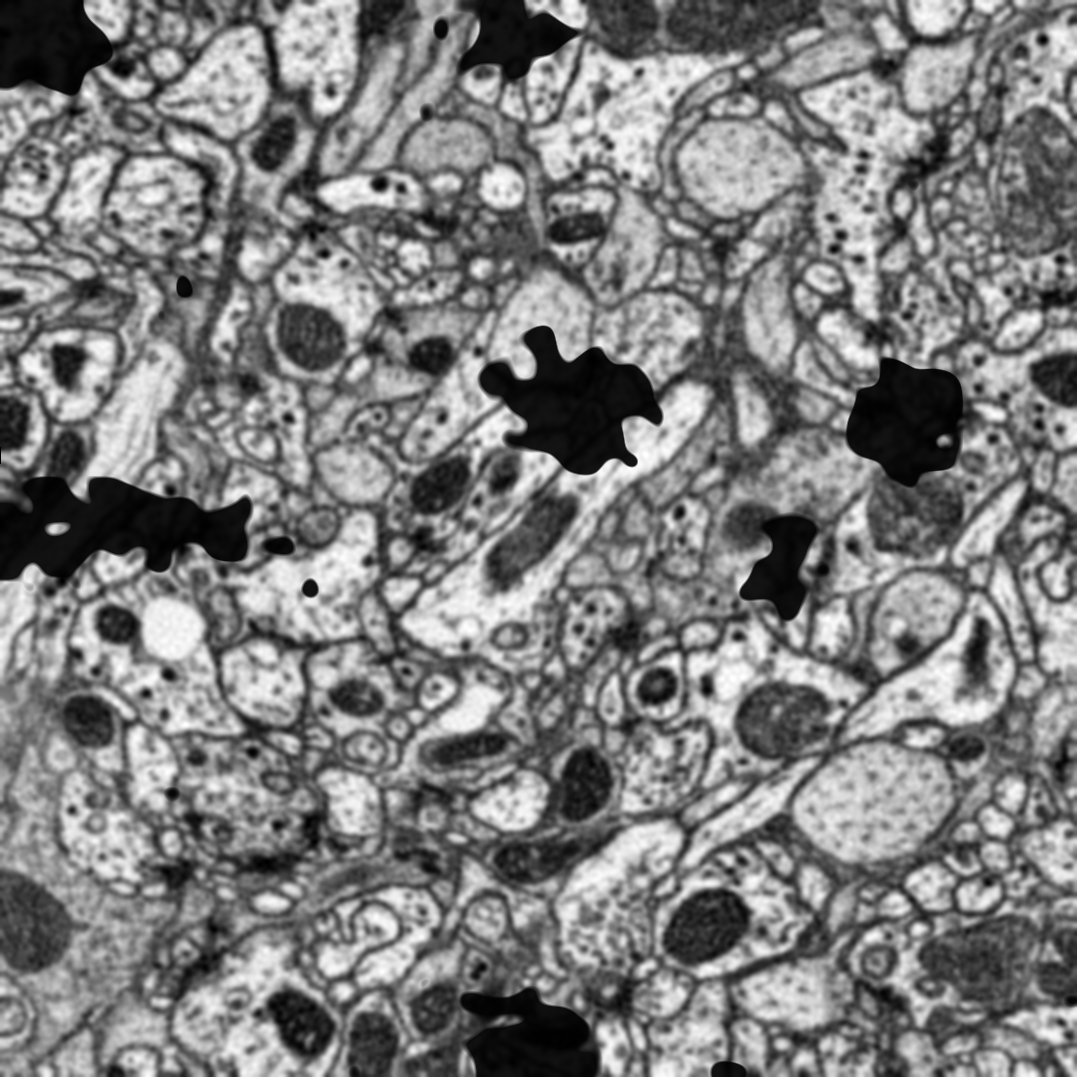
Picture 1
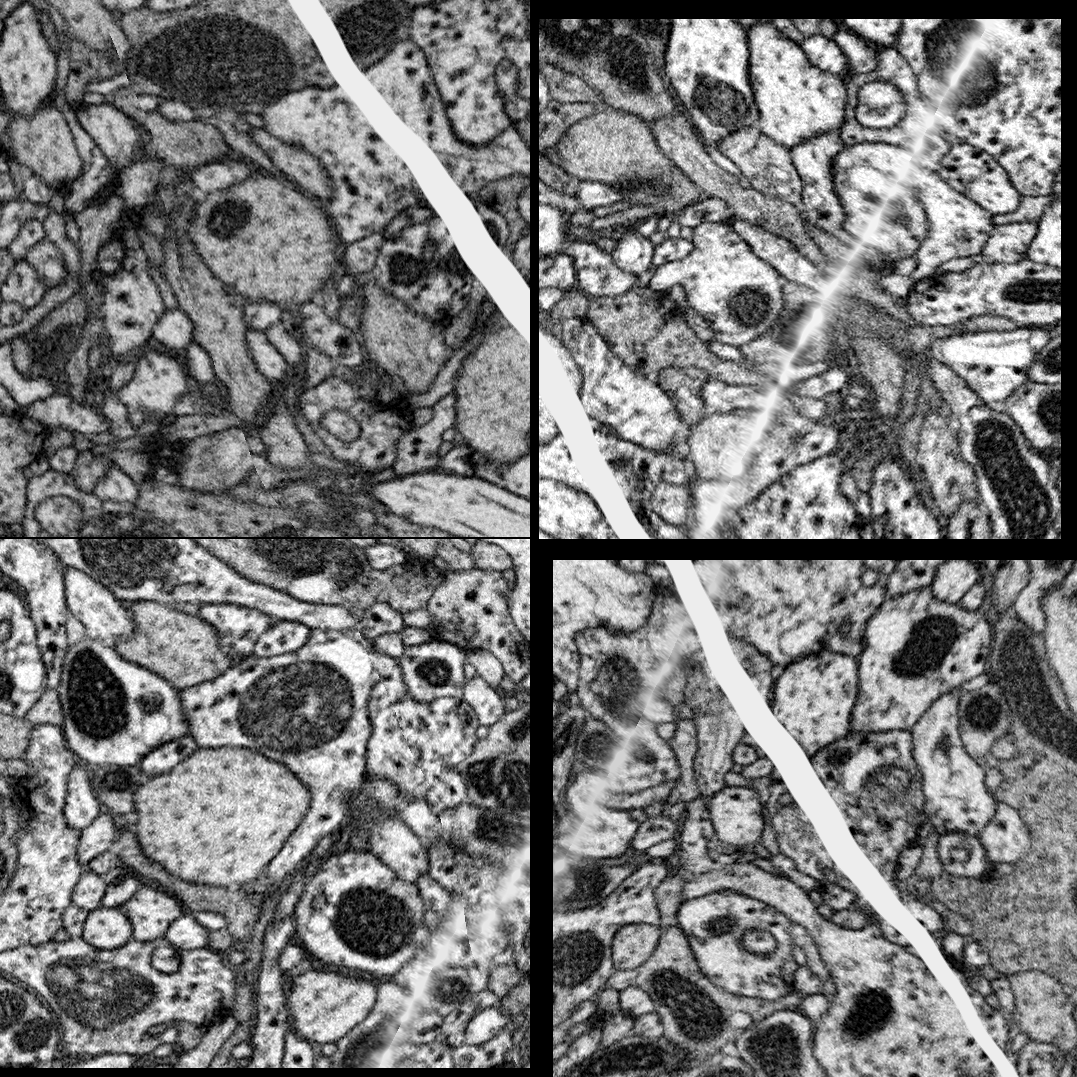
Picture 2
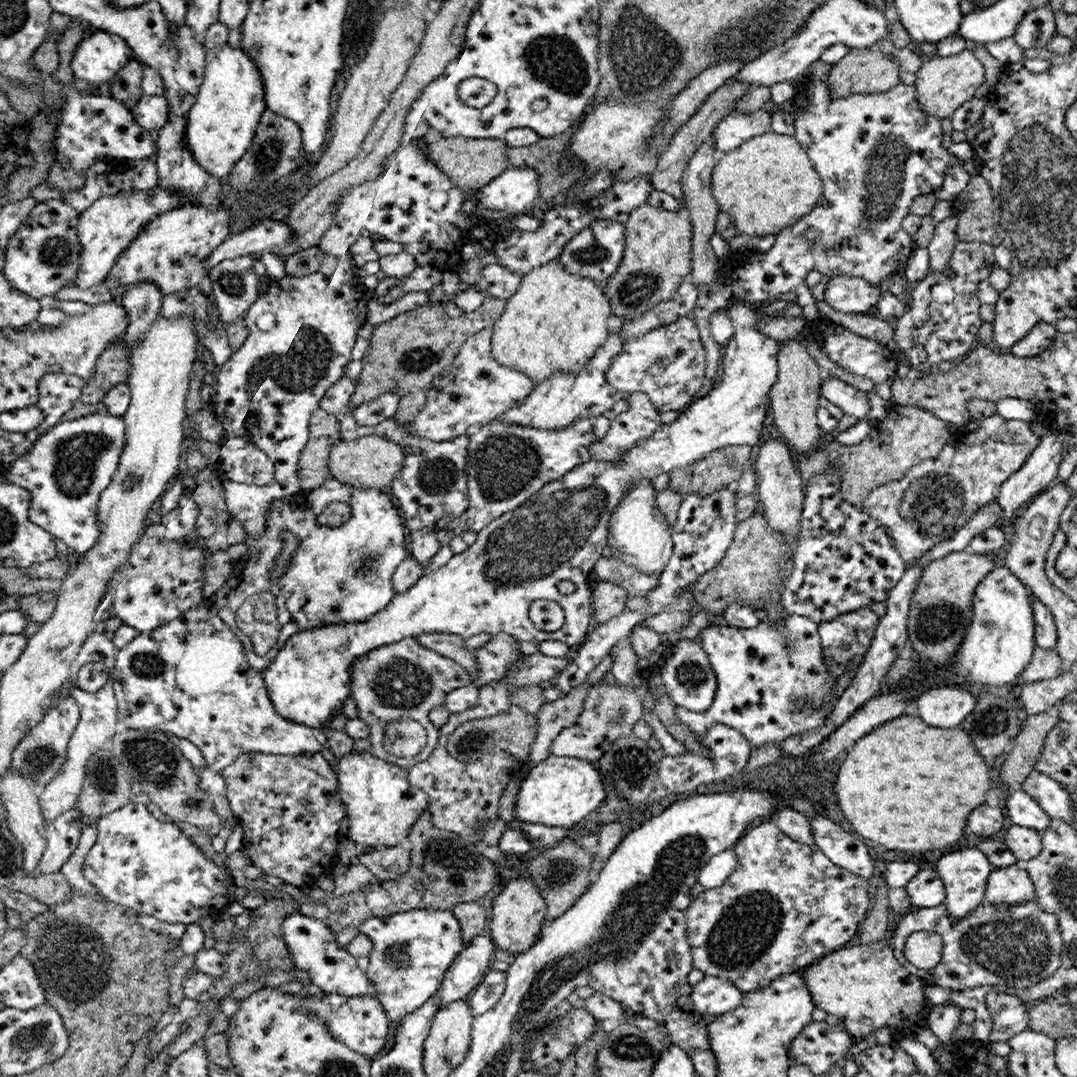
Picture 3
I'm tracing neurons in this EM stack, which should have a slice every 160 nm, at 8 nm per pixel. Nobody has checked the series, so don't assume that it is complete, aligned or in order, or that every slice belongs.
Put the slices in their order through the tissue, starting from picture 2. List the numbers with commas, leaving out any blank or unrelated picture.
2, 1, 3

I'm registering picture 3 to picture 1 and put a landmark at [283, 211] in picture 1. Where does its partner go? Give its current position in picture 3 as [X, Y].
[258, 264]

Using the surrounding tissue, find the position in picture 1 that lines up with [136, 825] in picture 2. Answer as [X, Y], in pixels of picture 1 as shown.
[944, 799]

